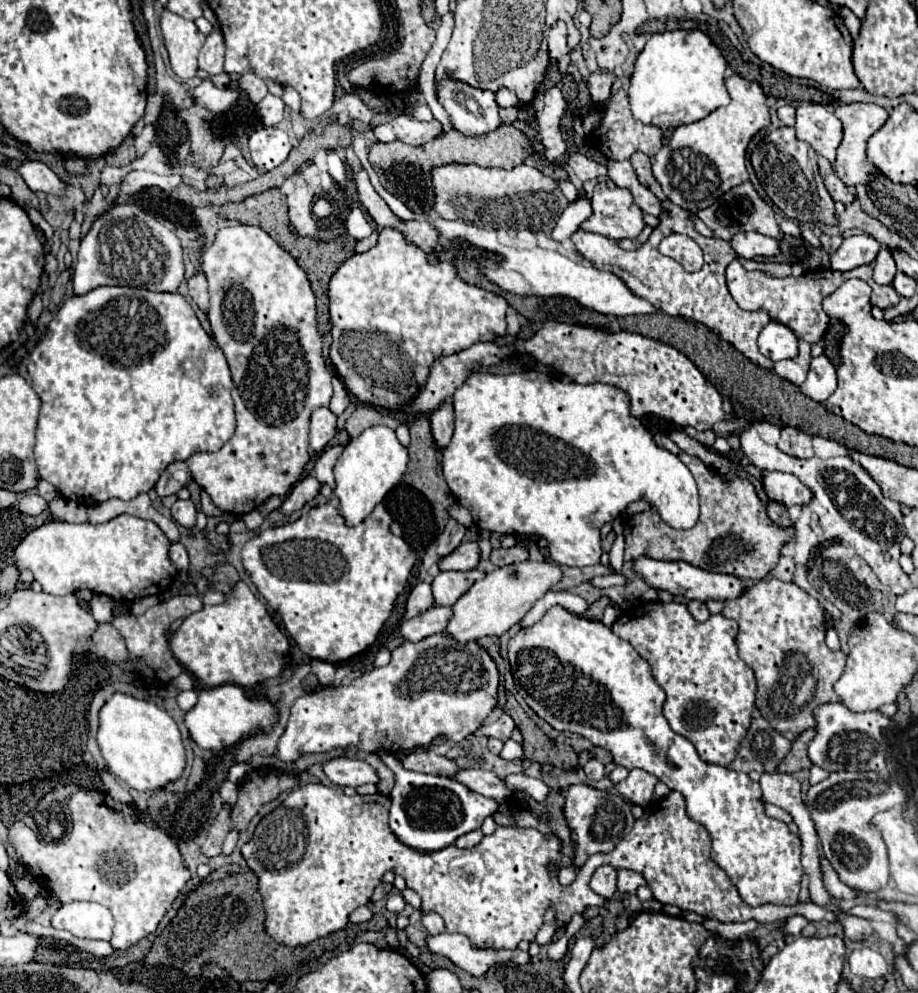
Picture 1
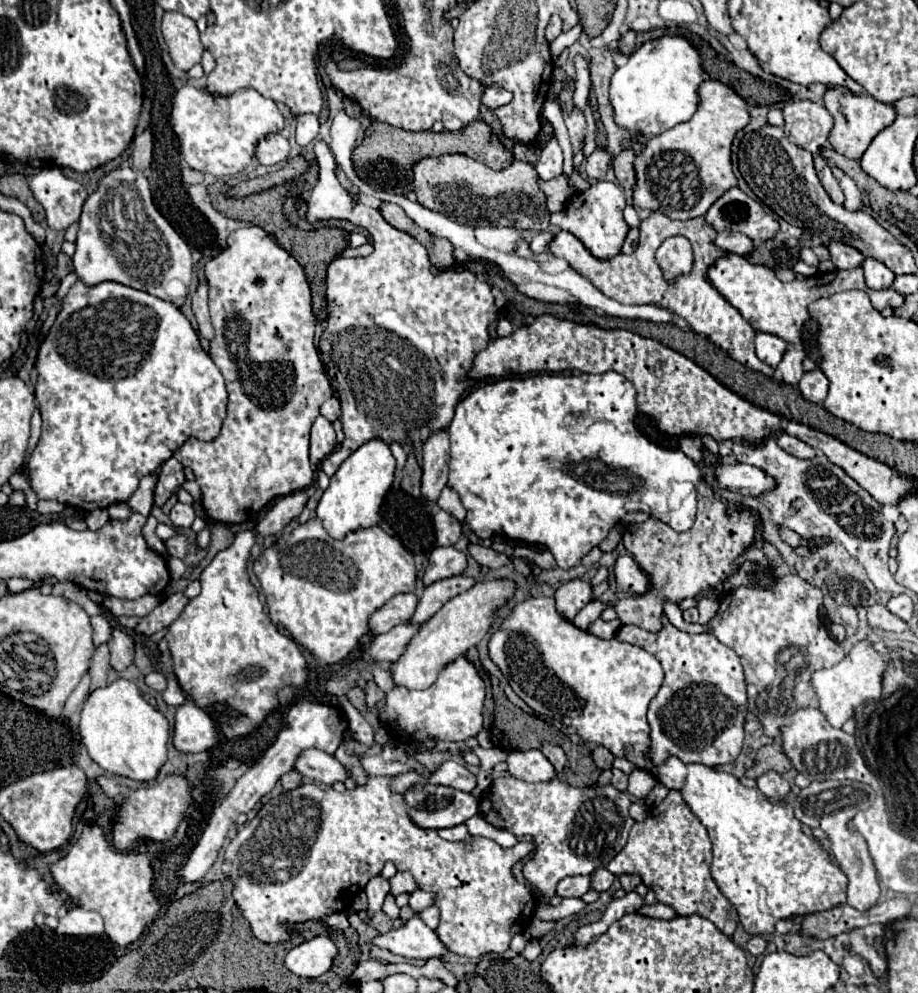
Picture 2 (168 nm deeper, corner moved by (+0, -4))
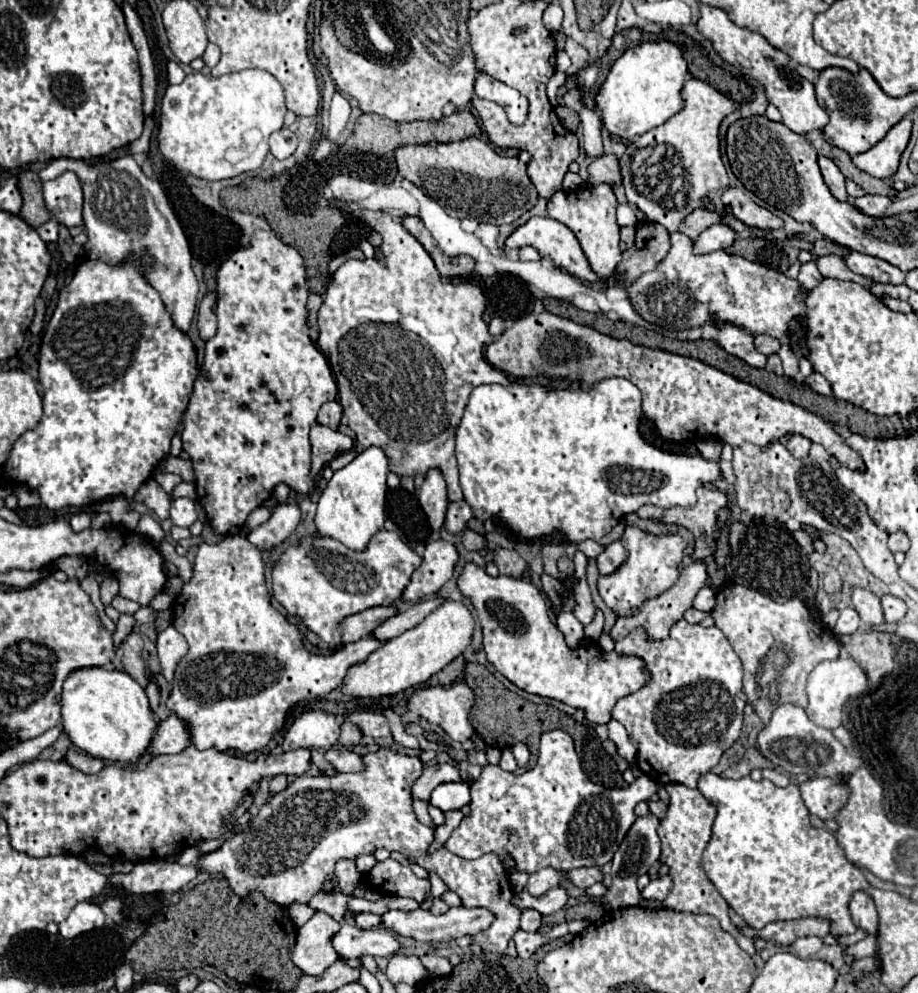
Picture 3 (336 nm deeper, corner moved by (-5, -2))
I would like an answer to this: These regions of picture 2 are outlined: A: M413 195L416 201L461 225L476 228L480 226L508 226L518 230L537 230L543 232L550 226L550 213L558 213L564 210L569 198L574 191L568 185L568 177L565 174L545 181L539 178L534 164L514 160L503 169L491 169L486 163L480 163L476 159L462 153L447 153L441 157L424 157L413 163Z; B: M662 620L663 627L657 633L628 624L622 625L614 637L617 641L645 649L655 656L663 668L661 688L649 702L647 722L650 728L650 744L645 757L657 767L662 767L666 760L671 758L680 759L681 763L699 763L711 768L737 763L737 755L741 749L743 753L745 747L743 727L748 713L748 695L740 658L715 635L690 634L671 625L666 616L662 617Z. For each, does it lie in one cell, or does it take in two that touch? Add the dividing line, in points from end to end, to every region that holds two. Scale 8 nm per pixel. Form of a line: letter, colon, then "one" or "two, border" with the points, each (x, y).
A: two, border (538, 177), (538, 187), (544, 195), (545, 206), (550, 212)
B: one

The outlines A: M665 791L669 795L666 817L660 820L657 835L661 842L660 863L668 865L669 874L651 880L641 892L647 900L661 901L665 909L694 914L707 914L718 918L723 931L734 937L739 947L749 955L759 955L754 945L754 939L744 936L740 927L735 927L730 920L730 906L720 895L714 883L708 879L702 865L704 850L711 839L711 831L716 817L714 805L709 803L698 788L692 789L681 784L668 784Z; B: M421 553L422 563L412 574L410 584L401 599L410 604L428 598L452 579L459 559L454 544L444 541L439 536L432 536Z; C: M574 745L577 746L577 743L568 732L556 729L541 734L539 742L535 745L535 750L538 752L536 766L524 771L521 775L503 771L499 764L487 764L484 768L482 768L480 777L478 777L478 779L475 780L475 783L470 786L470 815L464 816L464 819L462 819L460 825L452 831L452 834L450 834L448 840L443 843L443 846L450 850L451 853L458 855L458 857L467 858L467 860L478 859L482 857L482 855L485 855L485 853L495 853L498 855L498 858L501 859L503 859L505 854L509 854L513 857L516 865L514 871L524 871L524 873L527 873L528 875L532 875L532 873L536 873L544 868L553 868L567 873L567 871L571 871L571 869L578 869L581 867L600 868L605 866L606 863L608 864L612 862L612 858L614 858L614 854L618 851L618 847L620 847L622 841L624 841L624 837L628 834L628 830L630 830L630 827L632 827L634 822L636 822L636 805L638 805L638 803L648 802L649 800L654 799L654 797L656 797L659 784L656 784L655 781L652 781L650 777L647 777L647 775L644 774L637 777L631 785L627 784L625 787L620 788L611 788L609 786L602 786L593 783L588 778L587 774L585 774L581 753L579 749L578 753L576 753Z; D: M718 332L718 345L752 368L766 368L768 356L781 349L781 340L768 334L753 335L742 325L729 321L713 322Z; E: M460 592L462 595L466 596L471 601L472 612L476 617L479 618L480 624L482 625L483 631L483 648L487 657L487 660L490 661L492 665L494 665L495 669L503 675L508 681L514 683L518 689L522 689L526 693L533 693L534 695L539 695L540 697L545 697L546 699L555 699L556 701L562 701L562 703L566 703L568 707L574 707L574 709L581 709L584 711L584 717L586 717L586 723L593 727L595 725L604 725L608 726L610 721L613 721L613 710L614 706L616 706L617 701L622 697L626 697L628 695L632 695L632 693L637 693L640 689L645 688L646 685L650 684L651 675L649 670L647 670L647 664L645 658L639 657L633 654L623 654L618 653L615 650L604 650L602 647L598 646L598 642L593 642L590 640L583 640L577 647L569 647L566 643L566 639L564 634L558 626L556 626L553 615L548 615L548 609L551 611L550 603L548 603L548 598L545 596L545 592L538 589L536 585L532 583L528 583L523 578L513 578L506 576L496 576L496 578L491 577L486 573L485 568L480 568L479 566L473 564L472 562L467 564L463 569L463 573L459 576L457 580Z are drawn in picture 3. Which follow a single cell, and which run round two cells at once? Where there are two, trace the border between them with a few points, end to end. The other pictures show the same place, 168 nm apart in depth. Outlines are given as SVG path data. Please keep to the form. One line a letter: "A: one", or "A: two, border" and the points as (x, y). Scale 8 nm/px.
A: two, border (669, 873), (671, 884), (663, 901)
B: one
C: one
D: two, border (755, 336), (753, 339), (754, 346), (767, 356)
E: one

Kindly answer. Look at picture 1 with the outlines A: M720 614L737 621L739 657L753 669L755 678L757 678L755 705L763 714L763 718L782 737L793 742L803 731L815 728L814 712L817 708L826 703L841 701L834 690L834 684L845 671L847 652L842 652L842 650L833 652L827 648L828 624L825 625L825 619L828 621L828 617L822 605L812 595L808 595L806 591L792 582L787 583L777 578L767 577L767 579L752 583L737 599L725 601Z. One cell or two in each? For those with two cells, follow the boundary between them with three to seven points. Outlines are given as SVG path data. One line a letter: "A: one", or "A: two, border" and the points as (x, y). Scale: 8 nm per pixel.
A: one

